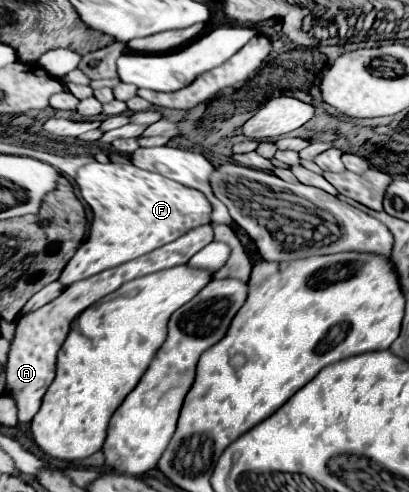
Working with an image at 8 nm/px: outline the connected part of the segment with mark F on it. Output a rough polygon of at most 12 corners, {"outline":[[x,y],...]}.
{"outline":[[86,164],[94,218],[70,286],[210,224],[202,192],[132,164]]}

